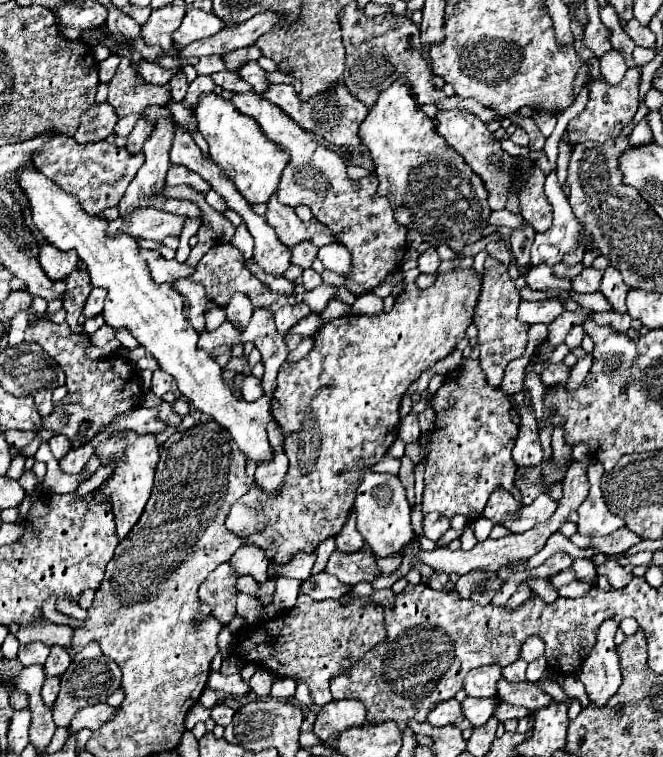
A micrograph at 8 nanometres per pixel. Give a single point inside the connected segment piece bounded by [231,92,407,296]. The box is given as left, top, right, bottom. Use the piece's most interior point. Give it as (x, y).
(359, 218)

